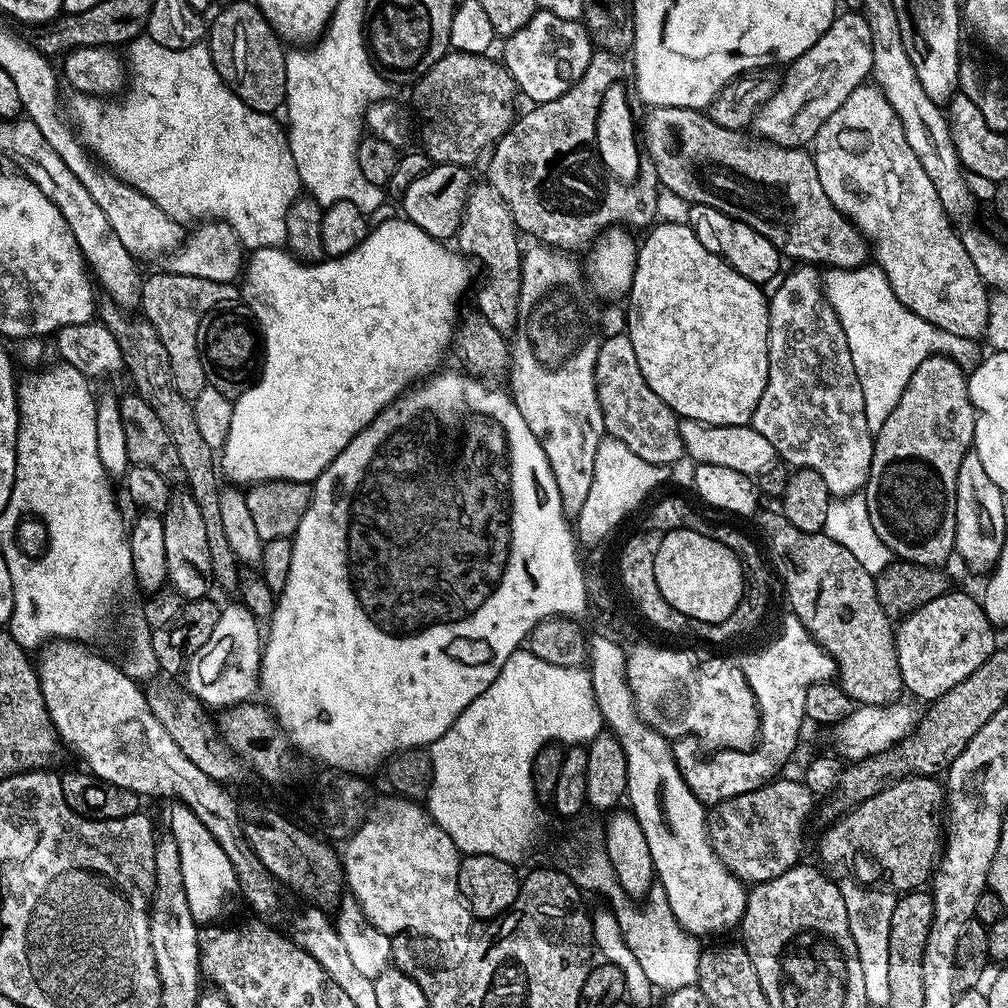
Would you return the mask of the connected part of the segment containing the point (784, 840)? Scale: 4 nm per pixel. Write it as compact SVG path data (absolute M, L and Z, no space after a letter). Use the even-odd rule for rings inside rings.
M773 779L761 788L750 790L746 794L738 794L711 809L708 820L708 839L712 841L712 851L716 852L720 861L728 871L743 880L745 885L761 884L767 880L786 874L786 870L796 867L800 856L800 839L804 836L804 827L808 824L808 815L812 812L814 797L812 791L799 779Z

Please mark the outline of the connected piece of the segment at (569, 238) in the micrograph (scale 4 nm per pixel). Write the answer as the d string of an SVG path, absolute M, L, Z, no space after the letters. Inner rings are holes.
M593 51L590 66L577 84L550 102L529 107L529 112L496 141L486 180L502 194L525 237L537 236L541 245L561 250L587 249L613 226L625 224L636 229L657 219L656 199L661 189L655 175L644 174L638 183L624 183L609 175L596 150L596 119L603 95L608 86L634 72L633 65L624 59L614 52Z

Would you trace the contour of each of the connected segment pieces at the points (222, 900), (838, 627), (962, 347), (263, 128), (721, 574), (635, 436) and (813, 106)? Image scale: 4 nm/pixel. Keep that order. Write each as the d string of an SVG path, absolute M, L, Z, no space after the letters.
M176 801L168 807L168 834L178 848L183 889L186 891L190 914L200 926L216 922L230 915L236 908L238 898L241 899L239 876L230 858L226 857L226 852L189 807Z
M779 511L763 512L759 513L758 521L760 520L761 530L768 535L768 548L780 571L780 580L784 583L784 592L791 606L789 609L835 661L840 688L857 705L895 703L899 699L898 694L904 690L898 668L895 629L891 617L888 617L878 602L874 576L862 568L861 563L845 546L831 541L823 532L803 532Z
M875 263L863 264L861 268L829 267L823 273L824 297L830 302L842 330L846 334L846 342L850 346L850 354L854 362L854 374L858 374L858 386L862 386L862 402L866 406L866 426L872 433L882 430L882 422L898 406L898 398L902 398L902 390L910 382L910 374L926 362L931 356L950 356L961 368L971 370L980 363L982 351L980 344L970 338L962 338L958 334L950 334L911 312L894 294L886 274Z
M143 34L128 44L126 51L128 51L128 56L126 52L126 68L130 73L130 79L127 81L126 91L119 99L113 102L103 96L73 95L70 116L88 151L99 163L110 169L122 183L146 194L146 198L150 198L159 208L166 210L166 214L170 214L170 218L174 218L182 226L191 225L193 222L207 222L211 219L222 220L238 234L245 249L281 247L286 238L286 210L290 210L290 206L302 192L298 170L294 166L294 154L290 154L285 125L281 121L279 124L275 115L259 112L246 106L246 102L242 102L242 98L238 98L238 94L230 90L230 86L221 78L214 66L207 43L192 44L189 48L161 48L158 42L154 42L148 35Z
M668 530L663 533L661 538L661 545L658 546L658 550L653 558L653 576L654 581L658 584L658 590L661 591L662 598L673 607L673 610L681 612L684 616L687 616L689 621L695 623L704 624L720 624L725 625L727 619L731 617L735 612L735 608L738 606L741 599L744 597L745 589L742 587L742 575L739 560L734 556L729 550L729 548L724 548L722 542L713 540L709 537L706 532L689 532L687 530Z
M627 334L605 335L601 339L596 363L596 393L604 419L604 432L634 450L638 458L665 466L673 466L685 459L680 420L670 406L650 390L646 378L642 378L638 358L634 358L634 346Z
M844 10L836 20L802 54L787 65L776 93L760 107L754 121L755 135L783 148L804 148L816 139L818 130L855 88L859 88L872 76L874 46L870 34L870 22L860 10Z

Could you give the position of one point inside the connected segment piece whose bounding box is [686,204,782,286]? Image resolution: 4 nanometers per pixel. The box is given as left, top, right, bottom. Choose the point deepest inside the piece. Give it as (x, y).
(753, 255)

